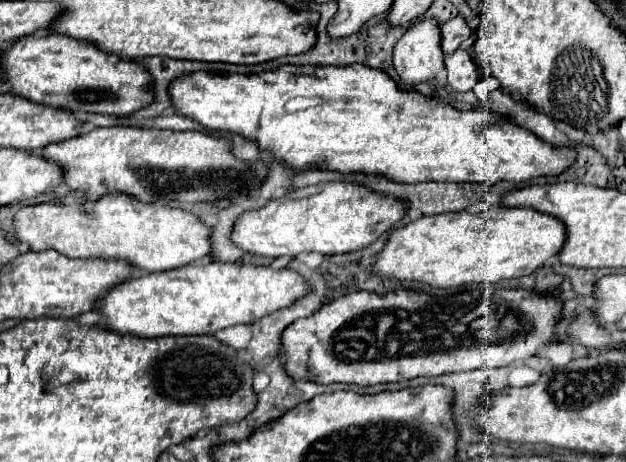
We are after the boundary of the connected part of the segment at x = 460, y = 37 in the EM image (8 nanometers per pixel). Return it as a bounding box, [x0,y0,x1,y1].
[442,16,472,54]

